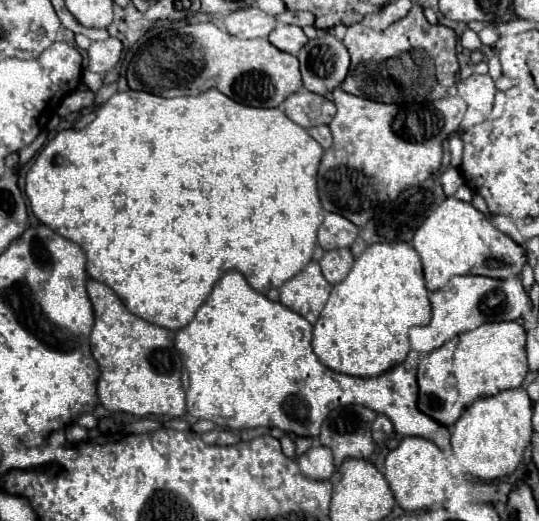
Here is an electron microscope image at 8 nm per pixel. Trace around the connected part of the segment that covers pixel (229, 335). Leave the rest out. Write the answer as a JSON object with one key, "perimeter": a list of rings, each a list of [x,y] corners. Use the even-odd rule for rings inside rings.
{"perimeter":[[[234,270],[224,272],[222,278],[214,284],[206,302],[198,308],[194,320],[176,332],[176,351],[183,358],[181,382],[186,394],[187,412],[194,418],[212,420],[214,424],[229,430],[276,427],[298,438],[318,438],[320,426],[332,408],[358,404],[374,410],[376,414],[386,414],[394,422],[396,432],[404,436],[422,436],[434,440],[444,452],[450,450],[448,428],[416,408],[416,366],[420,358],[416,350],[410,350],[404,362],[378,376],[358,378],[334,372],[324,366],[312,352],[310,340],[312,326],[306,318],[288,310],[280,302],[272,302],[264,294],[252,290],[242,274]]]}

